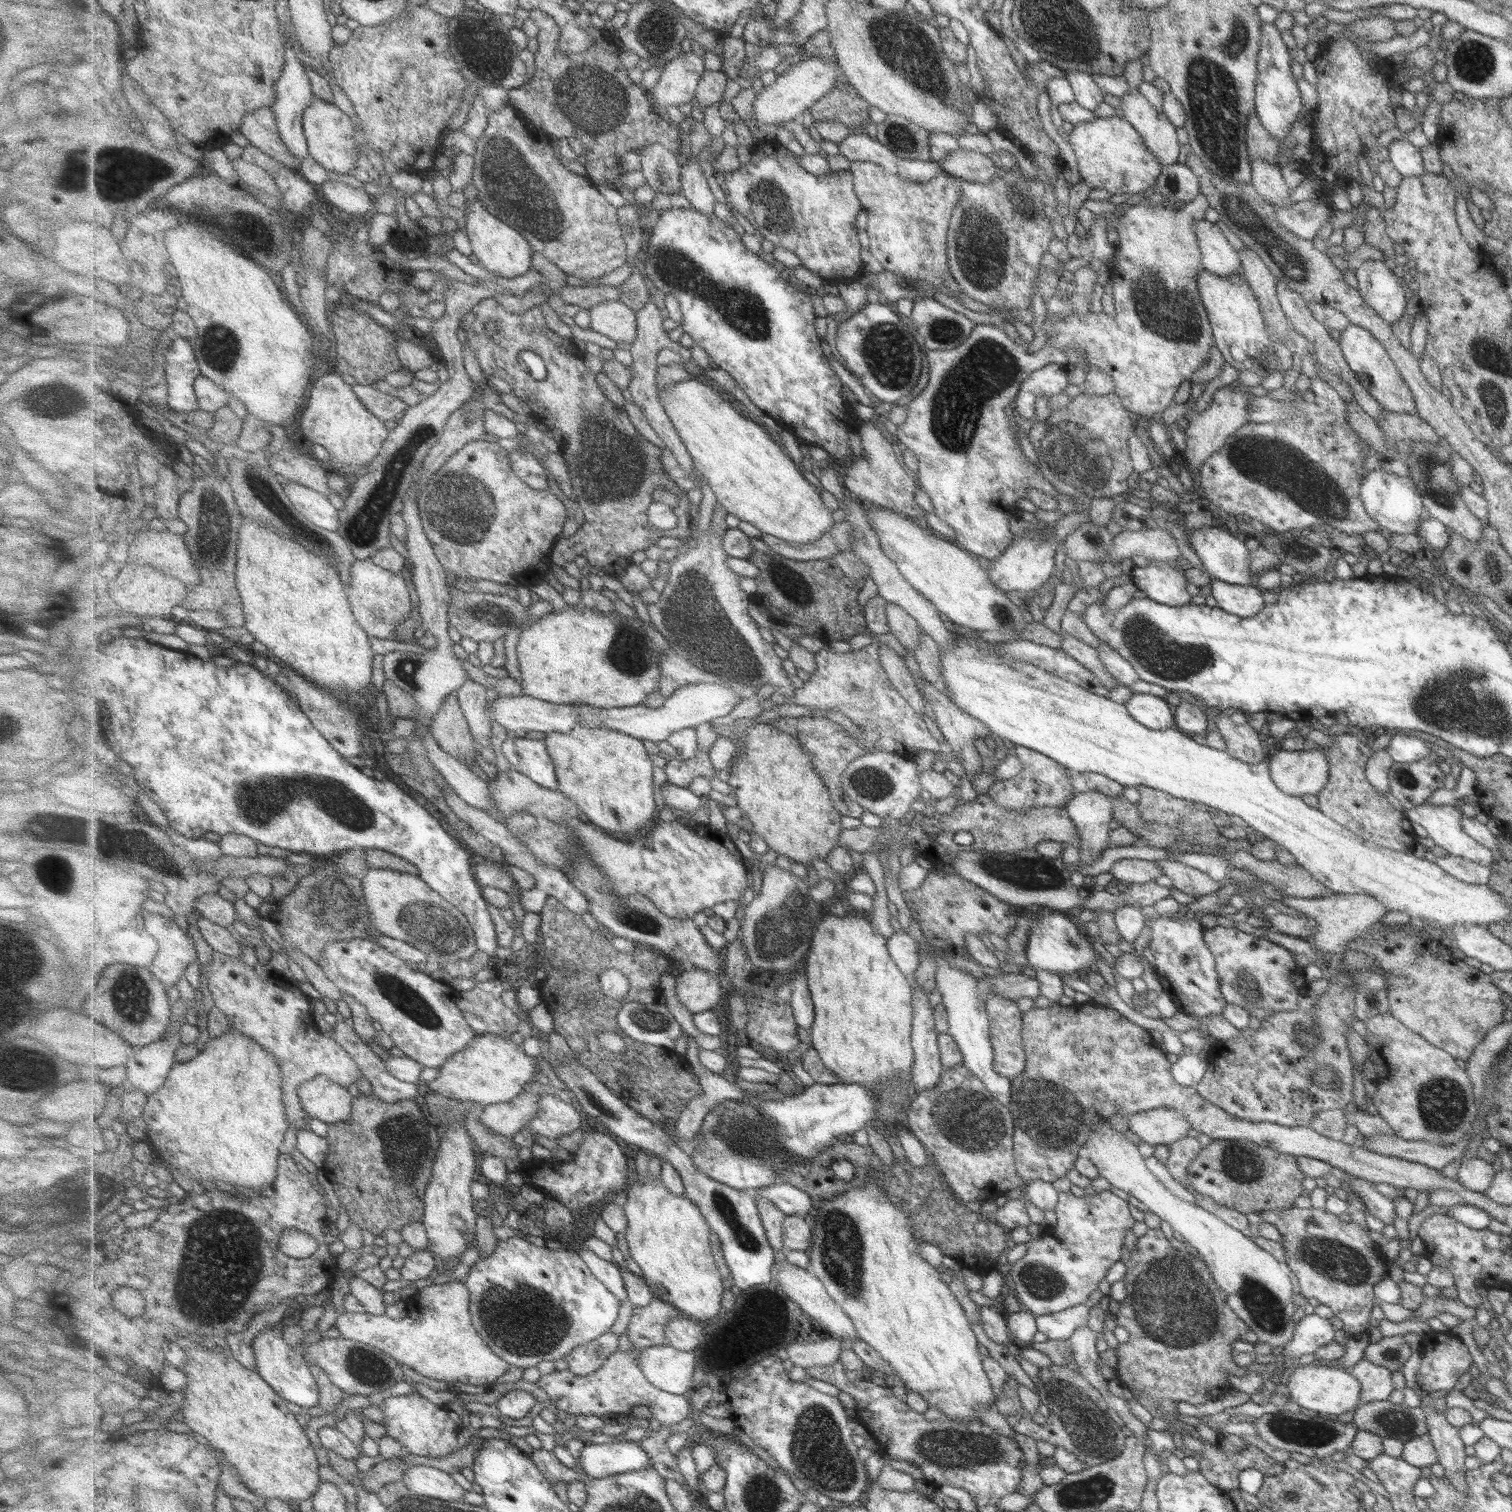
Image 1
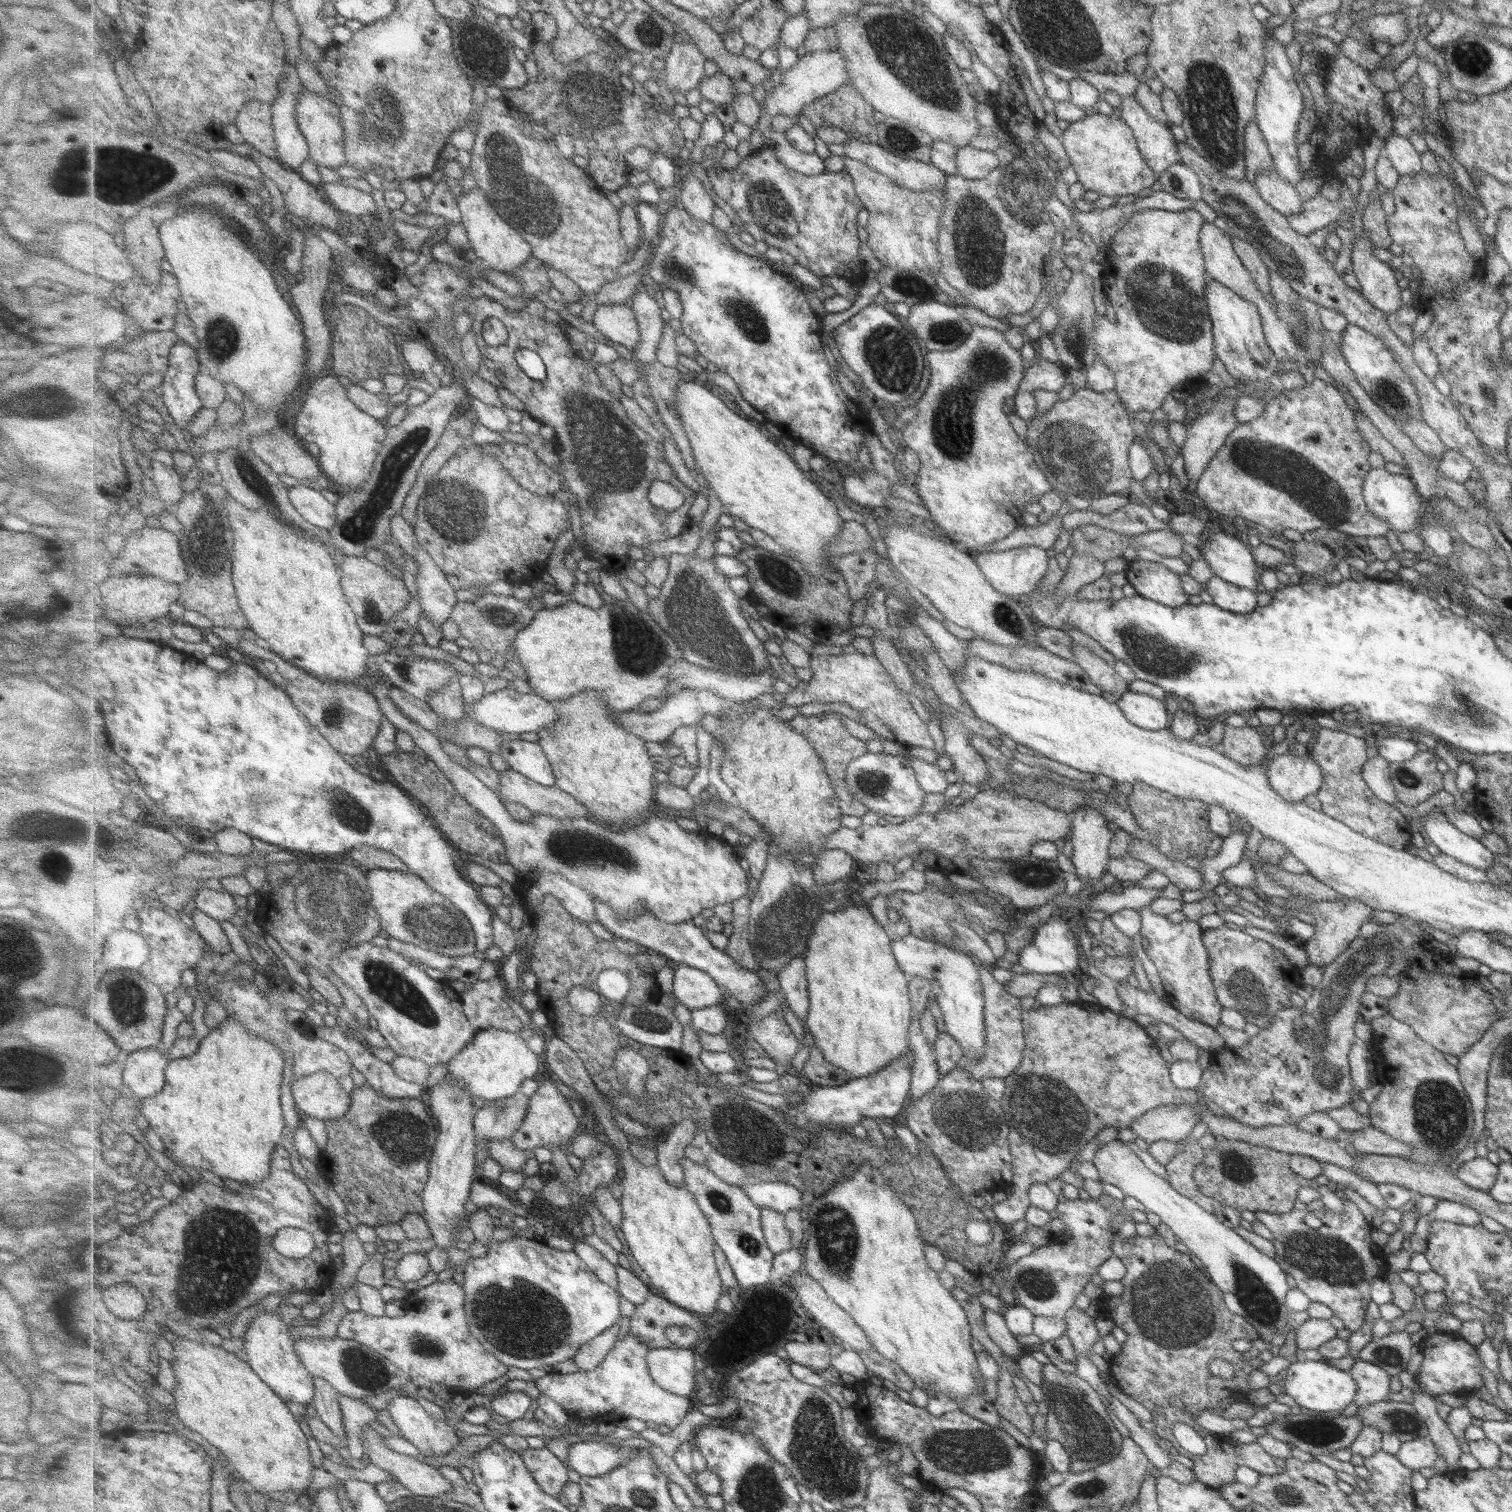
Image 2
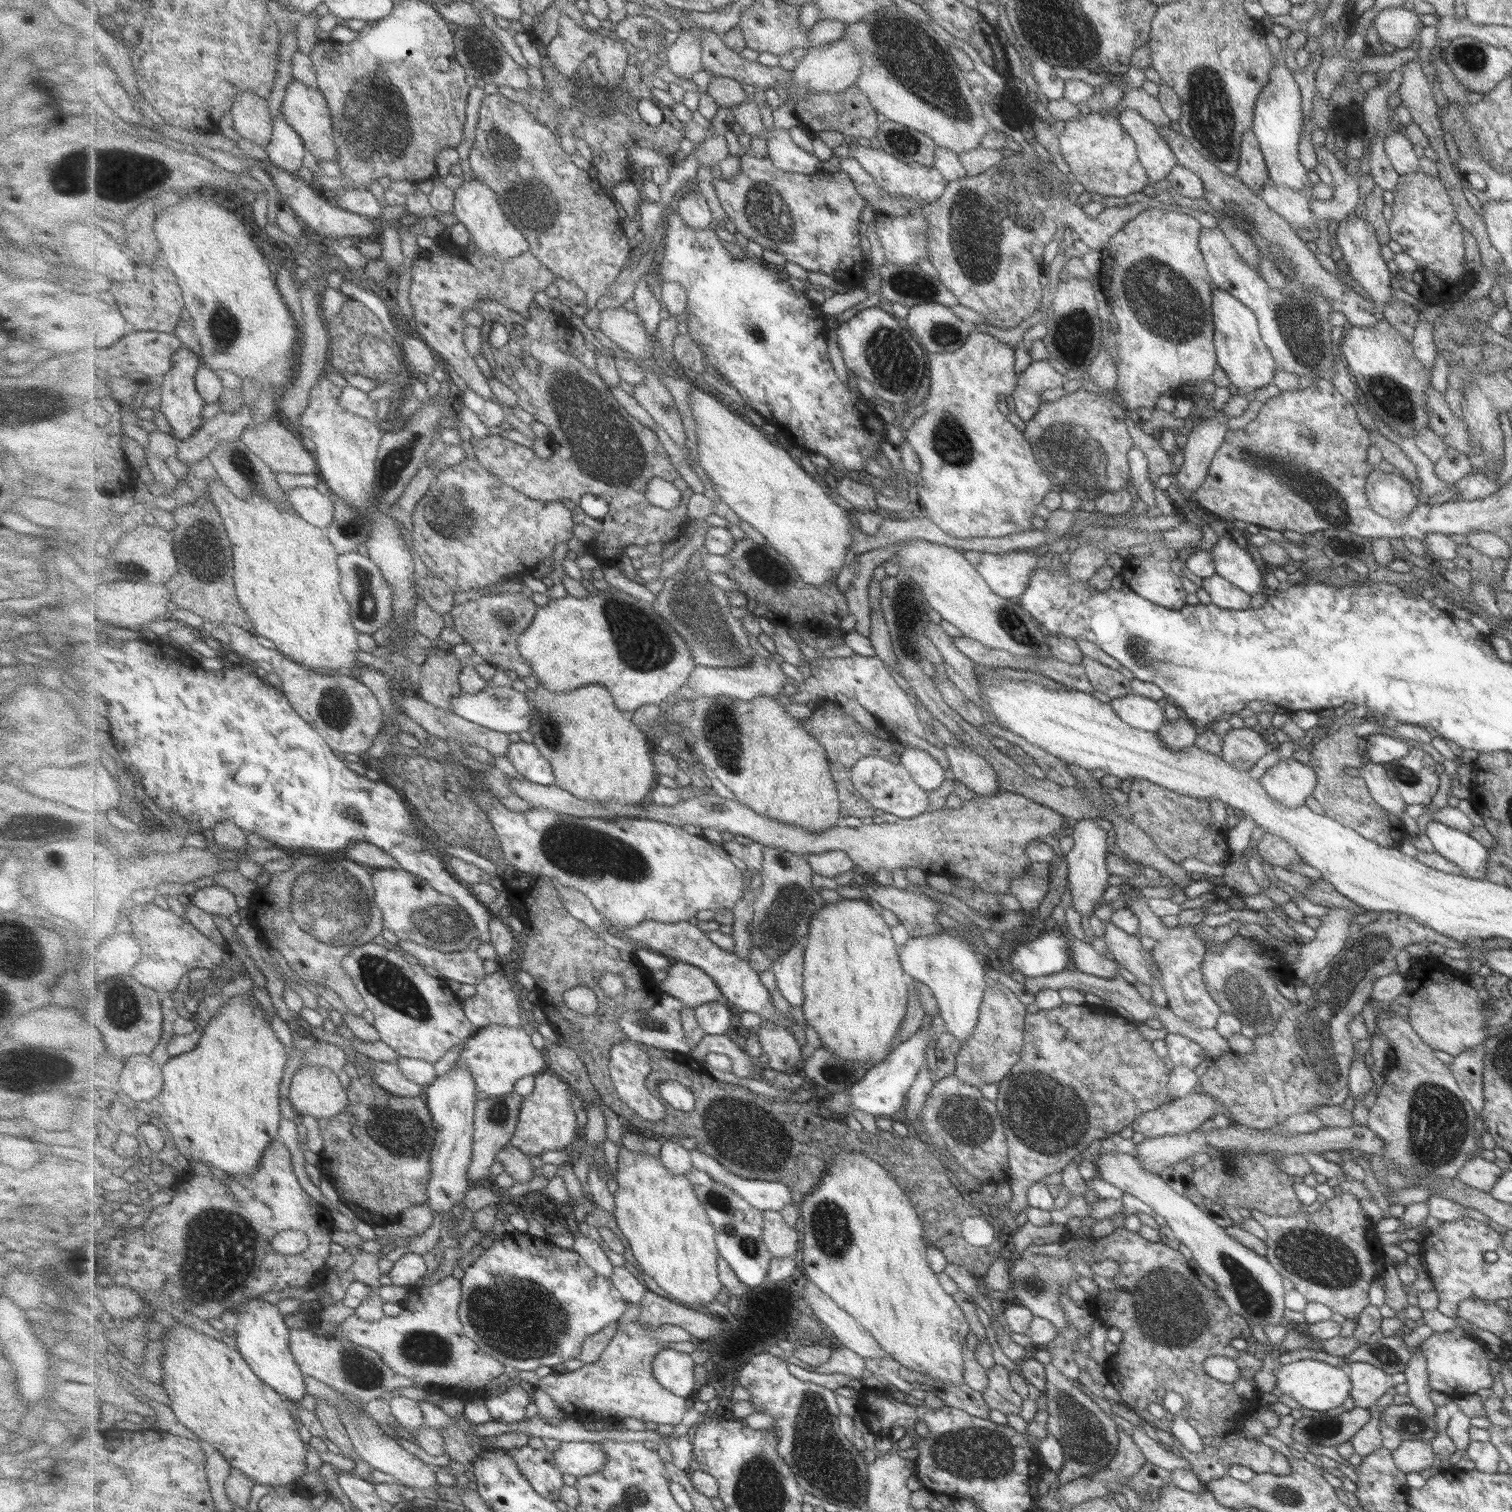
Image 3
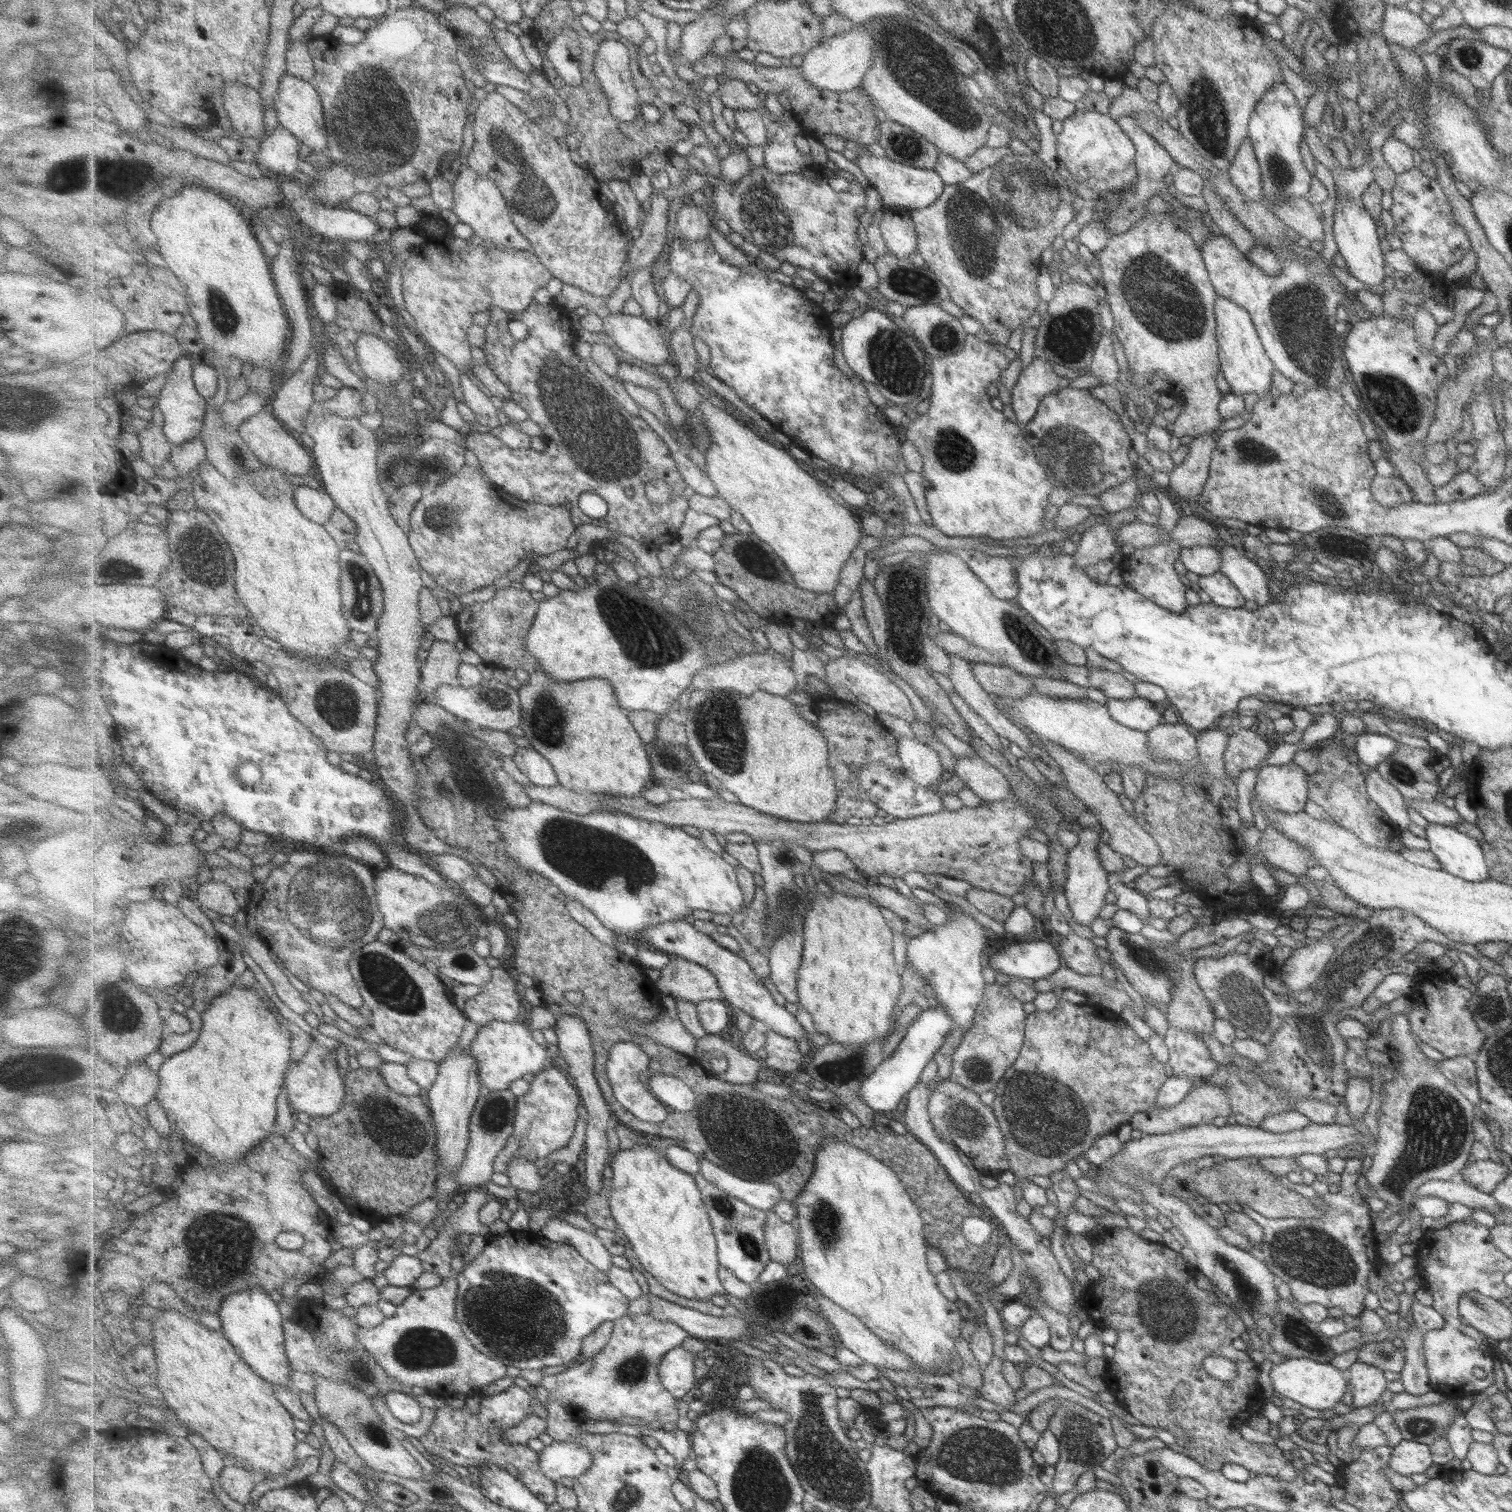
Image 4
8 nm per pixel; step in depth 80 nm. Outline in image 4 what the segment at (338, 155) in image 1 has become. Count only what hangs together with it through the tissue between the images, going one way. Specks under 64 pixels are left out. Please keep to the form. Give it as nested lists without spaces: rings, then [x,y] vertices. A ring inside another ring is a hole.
[[[287,73],[280,82],[278,97],[274,106],[279,124],[289,129],[312,152],[324,153],[327,150],[329,139],[324,106],[316,85]]]

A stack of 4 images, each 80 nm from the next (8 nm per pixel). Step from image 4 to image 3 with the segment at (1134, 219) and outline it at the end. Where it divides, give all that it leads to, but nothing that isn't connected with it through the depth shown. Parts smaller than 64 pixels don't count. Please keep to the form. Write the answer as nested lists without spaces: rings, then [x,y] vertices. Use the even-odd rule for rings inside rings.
[[[1128,107],[1114,114],[1123,130],[1132,138],[1136,157],[1148,176],[1147,186],[1155,186],[1158,180],[1176,165],[1169,145],[1158,130],[1137,111]]]

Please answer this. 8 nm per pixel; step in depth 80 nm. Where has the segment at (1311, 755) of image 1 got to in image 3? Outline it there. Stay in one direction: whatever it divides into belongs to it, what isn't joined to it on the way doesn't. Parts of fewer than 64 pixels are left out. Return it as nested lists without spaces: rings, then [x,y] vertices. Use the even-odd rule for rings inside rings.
[[[1292,757],[1277,760],[1258,778],[1261,788],[1273,800],[1287,808],[1298,808],[1311,794],[1316,783],[1315,772]]]

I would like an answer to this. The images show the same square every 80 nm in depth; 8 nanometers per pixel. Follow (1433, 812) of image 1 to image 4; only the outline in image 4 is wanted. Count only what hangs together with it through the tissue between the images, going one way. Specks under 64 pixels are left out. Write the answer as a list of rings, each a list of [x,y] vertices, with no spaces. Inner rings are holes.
[[[1427,824],[1425,826],[1425,840],[1428,842],[1431,855],[1439,863],[1440,868],[1457,878],[1469,882],[1481,882],[1488,878],[1488,870],[1482,855],[1480,842],[1475,841],[1451,827],[1437,824]]]

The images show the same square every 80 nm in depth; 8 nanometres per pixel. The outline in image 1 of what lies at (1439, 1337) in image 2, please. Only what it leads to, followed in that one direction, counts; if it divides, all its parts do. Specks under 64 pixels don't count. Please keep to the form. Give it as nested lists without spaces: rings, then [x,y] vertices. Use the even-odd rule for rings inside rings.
[[[1437,1337],[1434,1346],[1423,1350],[1415,1375],[1418,1388],[1427,1392],[1451,1390],[1457,1378],[1468,1372],[1471,1357],[1459,1338]]]

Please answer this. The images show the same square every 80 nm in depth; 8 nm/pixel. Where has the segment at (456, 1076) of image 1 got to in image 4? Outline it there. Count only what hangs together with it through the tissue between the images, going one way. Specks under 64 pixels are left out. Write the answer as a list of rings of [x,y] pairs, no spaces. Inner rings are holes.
[[[495,1020],[482,1026],[471,1042],[470,1052],[476,1057],[480,1073],[480,1083],[489,1092],[507,1090],[515,1080],[527,1076],[537,1075],[544,1070],[556,1067],[555,1060],[559,1049],[557,1046],[541,1046],[531,1036],[529,1025],[520,1020],[515,1022]]]

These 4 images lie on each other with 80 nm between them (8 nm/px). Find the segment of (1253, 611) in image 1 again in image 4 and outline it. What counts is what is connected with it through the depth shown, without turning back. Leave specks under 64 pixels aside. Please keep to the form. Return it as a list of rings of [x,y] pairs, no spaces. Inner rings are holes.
[[[1219,571],[1198,578],[1198,588],[1211,599],[1211,603],[1221,608],[1242,608],[1244,598]]]

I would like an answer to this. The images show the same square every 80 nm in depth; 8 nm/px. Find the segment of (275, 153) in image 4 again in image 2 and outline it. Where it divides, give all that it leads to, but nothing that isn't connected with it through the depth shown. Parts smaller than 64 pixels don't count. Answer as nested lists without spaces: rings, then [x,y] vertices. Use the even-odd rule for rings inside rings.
[[[295,64],[293,66],[294,69],[288,72],[288,79],[272,105],[272,119],[279,162],[297,171],[305,160],[310,159],[310,154],[308,141],[297,120],[297,103],[306,88]]]

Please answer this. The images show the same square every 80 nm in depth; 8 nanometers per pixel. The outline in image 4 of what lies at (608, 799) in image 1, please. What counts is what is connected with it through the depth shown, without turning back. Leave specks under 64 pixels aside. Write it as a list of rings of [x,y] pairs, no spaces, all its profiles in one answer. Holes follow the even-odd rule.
[[[540,669],[518,692],[523,710],[521,729],[532,748],[552,762],[560,785],[579,794],[640,796],[651,787],[650,751],[621,709],[616,690],[605,678],[559,683]]]

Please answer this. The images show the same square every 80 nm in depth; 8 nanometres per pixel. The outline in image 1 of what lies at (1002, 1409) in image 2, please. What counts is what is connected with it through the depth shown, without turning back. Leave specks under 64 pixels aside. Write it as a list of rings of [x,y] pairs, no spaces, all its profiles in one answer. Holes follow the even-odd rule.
[[[1057,1359],[1049,1366],[1038,1368],[1037,1395],[1040,1404],[1043,1404],[1051,1415],[1050,1419],[1044,1426],[1035,1424],[1022,1408],[1010,1416],[1005,1416],[1014,1432],[1075,1455],[1076,1459],[1084,1464],[1084,1468],[1101,1464],[1119,1455],[1126,1438],[1120,1429],[1120,1423],[1109,1412],[1100,1392],[1077,1372],[1073,1360]]]

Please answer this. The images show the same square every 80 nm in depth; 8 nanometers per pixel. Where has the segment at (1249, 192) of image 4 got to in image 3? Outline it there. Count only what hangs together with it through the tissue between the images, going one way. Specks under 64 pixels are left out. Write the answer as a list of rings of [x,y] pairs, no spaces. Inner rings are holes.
[[[1251,129],[1241,135],[1235,178],[1239,179],[1255,196],[1261,194],[1262,184],[1268,180],[1264,156],[1257,146]]]

